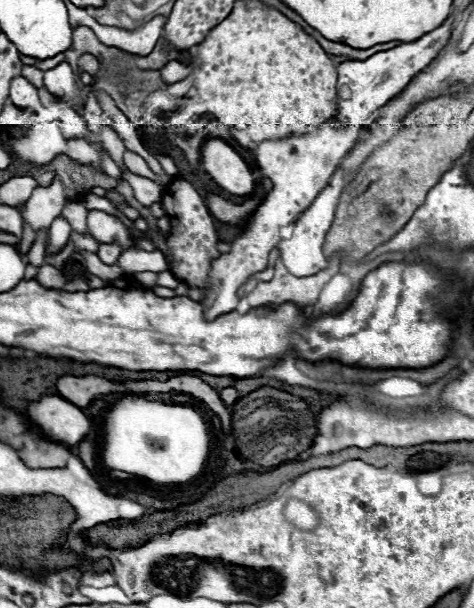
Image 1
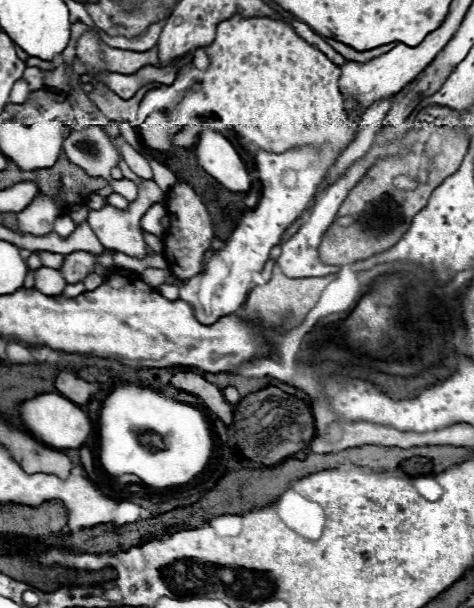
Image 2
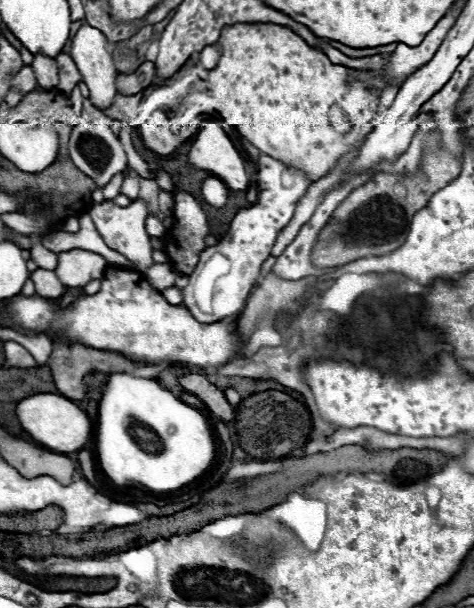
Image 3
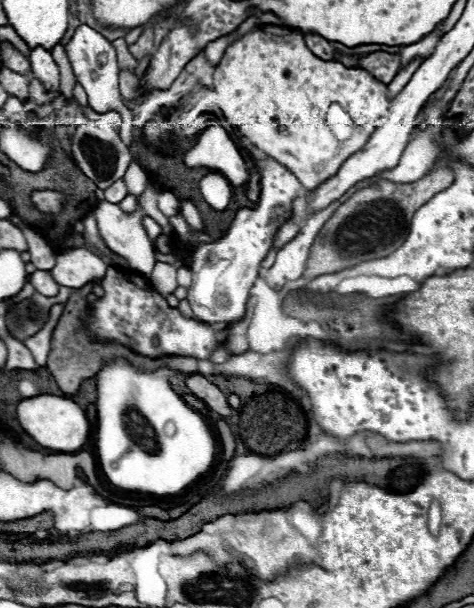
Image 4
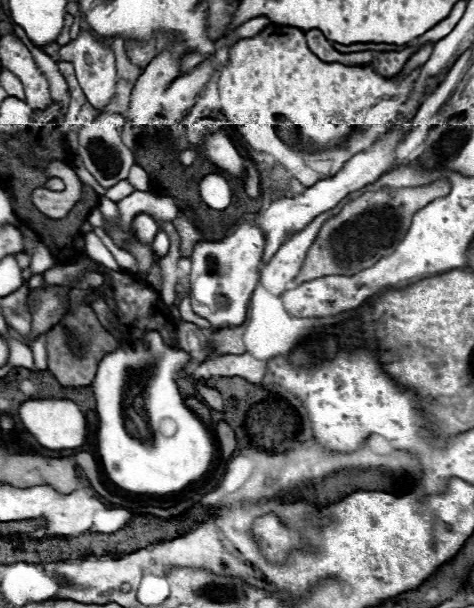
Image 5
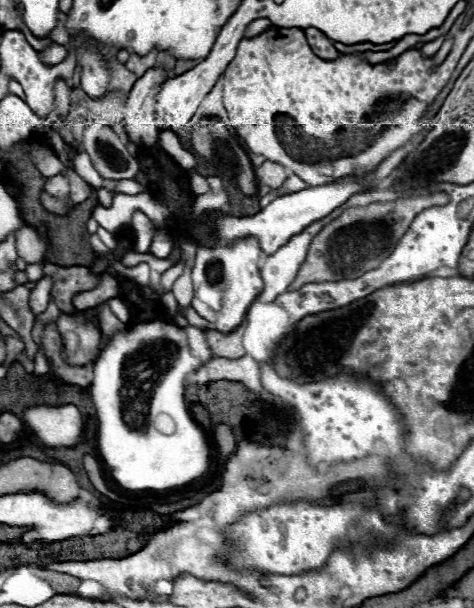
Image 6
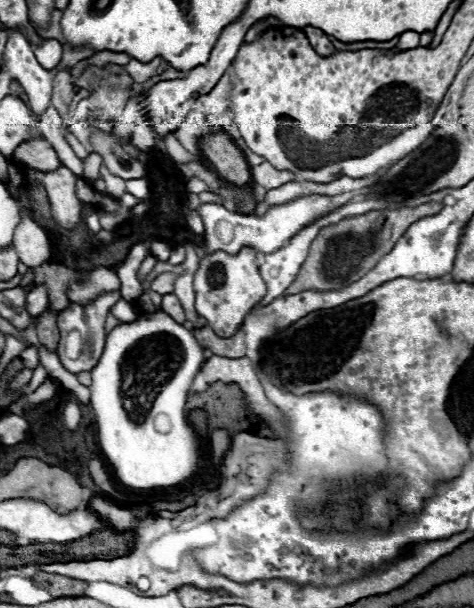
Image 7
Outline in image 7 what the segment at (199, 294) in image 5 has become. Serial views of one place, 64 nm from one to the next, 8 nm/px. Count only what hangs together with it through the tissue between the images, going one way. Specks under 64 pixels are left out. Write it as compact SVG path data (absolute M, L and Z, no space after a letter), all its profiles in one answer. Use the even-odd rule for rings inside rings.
M242 248L236 254L228 252L210 252L200 258L198 270L194 272L194 290L196 290L196 312L204 316L218 336L232 336L244 322L246 314L264 298L266 284L260 278L256 266L256 250Z

